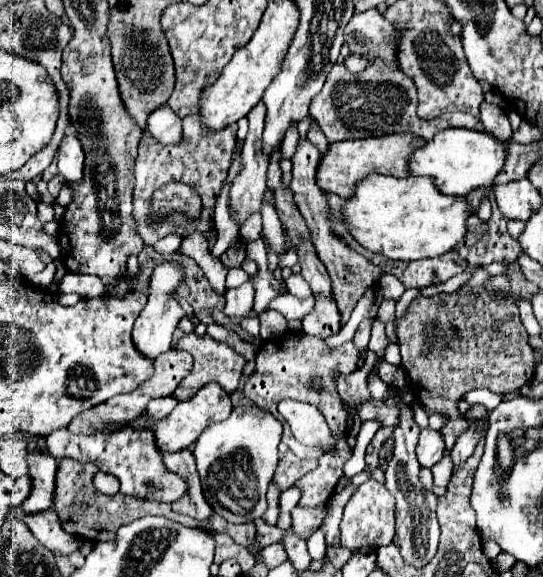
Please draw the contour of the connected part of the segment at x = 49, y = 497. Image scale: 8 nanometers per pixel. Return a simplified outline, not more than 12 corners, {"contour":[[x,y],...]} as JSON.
{"contour":[[29,448],[32,492],[16,516],[54,506],[56,458]]}

